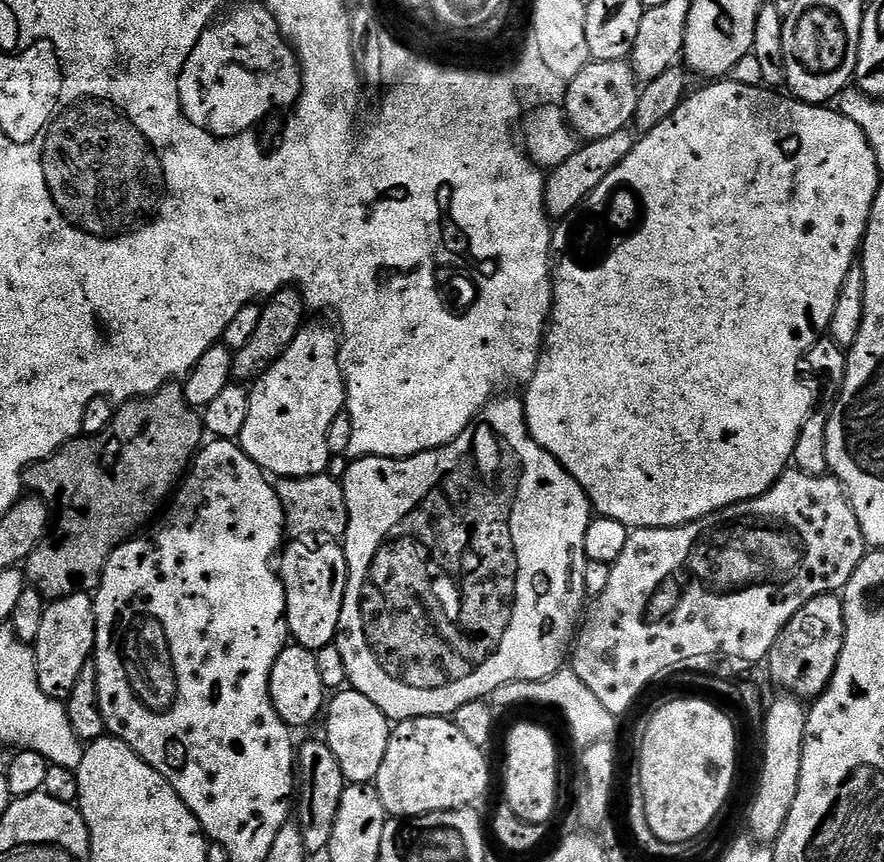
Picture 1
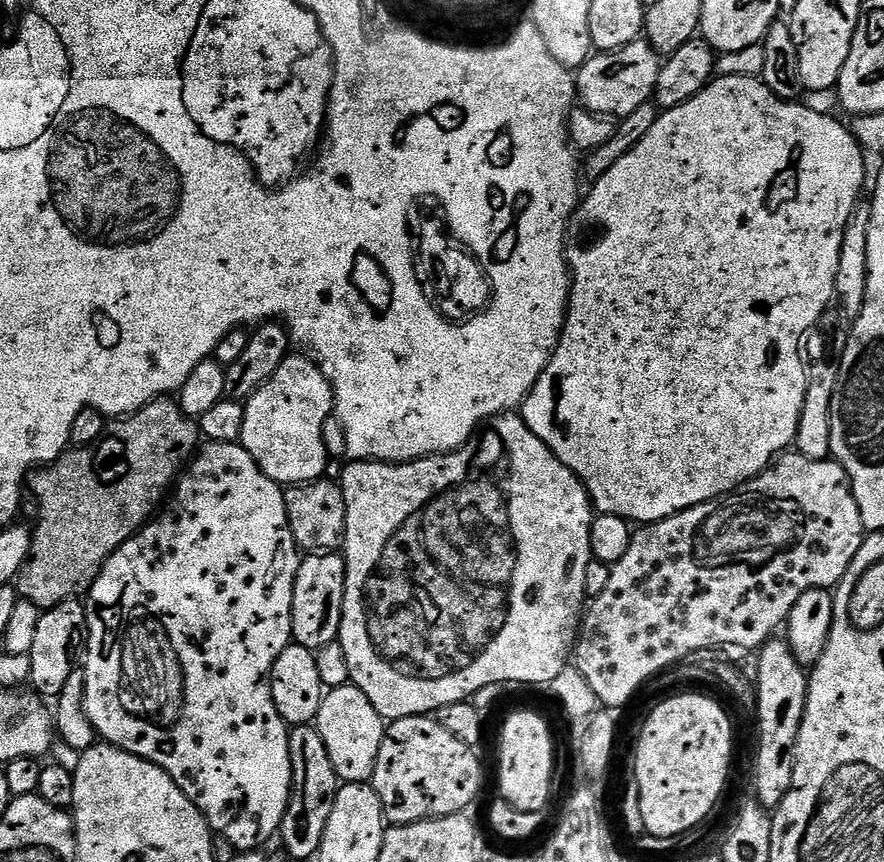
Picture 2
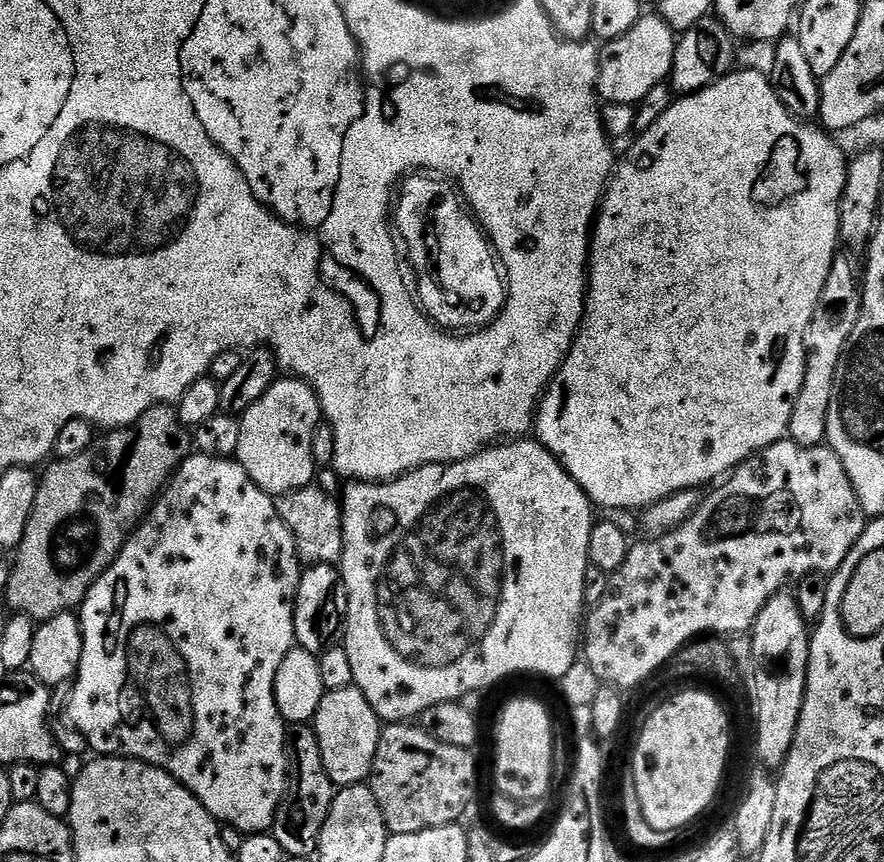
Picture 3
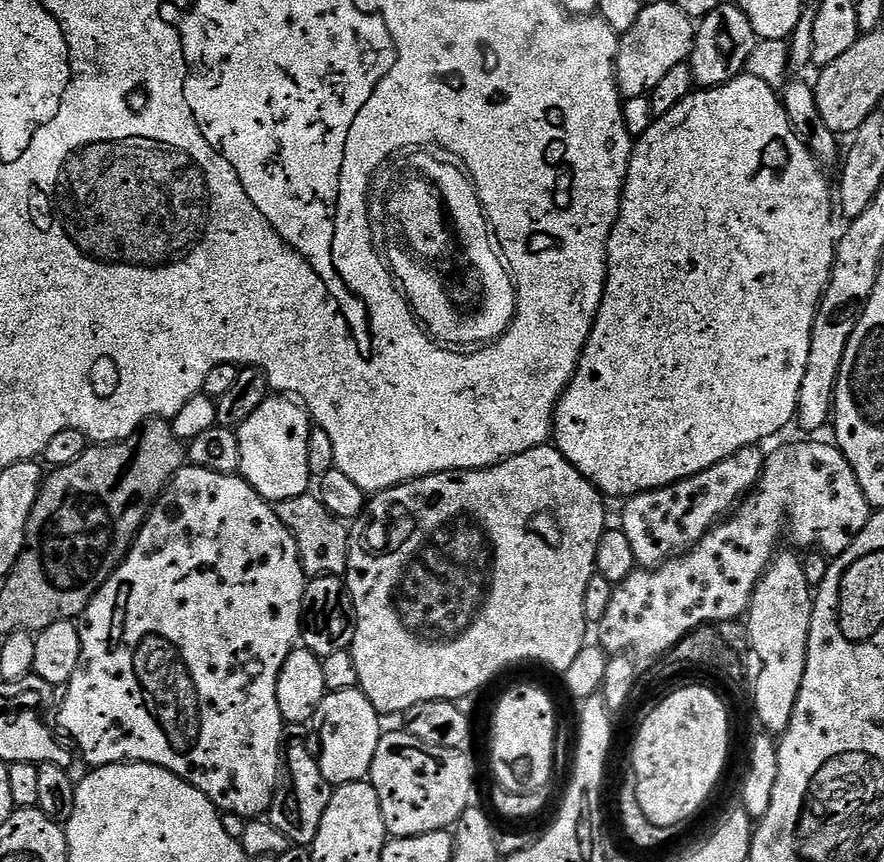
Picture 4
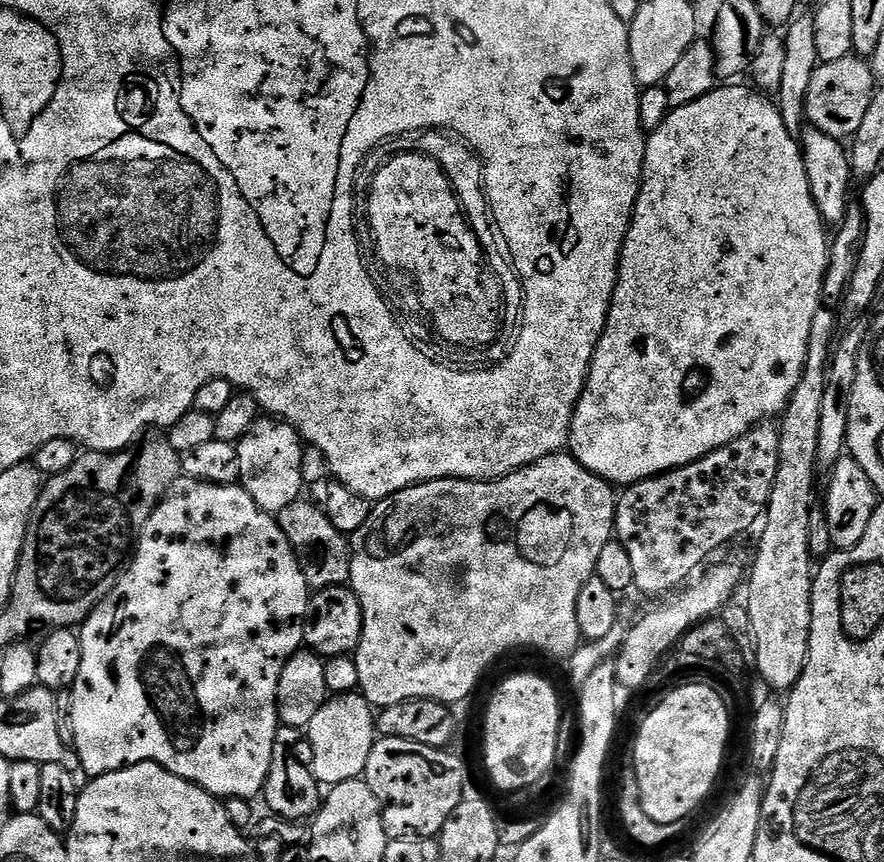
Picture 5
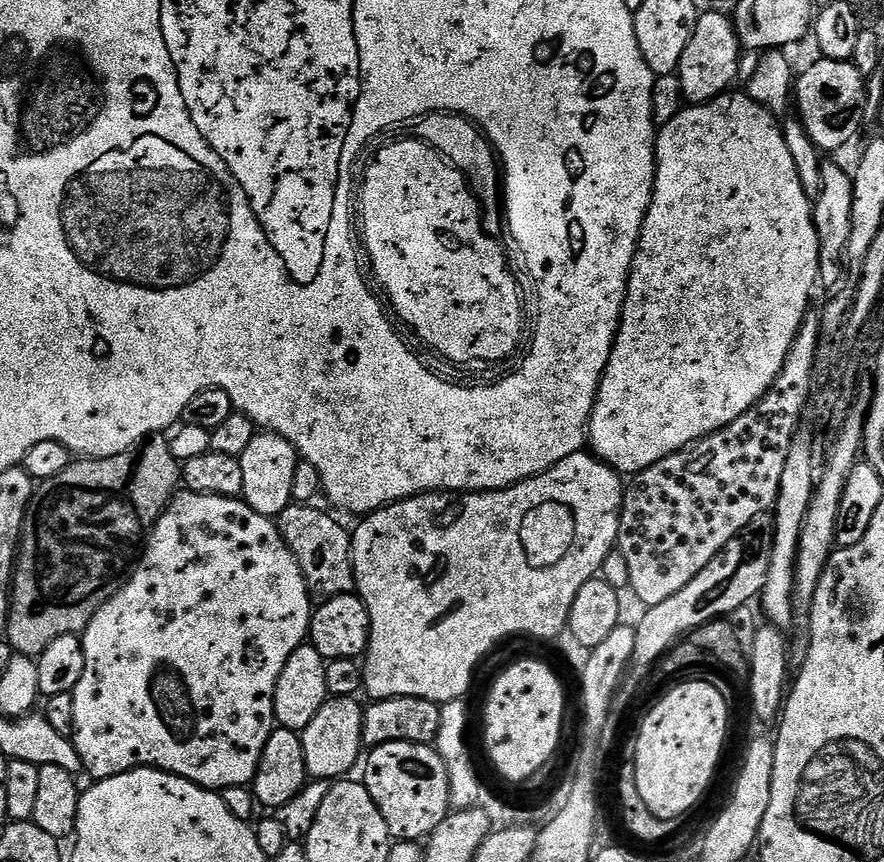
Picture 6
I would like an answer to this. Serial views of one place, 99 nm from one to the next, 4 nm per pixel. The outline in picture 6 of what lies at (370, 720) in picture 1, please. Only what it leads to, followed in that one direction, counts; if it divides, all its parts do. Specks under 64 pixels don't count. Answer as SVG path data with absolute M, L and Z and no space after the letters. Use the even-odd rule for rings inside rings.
M333 696L314 714L314 718L300 732L302 750L306 758L306 770L312 780L339 781L347 777L352 767L362 760L364 739L362 738L362 718L364 708L356 696L338 698Z

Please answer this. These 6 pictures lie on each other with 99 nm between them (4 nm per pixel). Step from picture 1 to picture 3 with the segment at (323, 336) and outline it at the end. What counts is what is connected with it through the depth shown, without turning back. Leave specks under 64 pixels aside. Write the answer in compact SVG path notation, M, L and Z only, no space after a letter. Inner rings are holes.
M280 378L276 383L246 410L240 420L240 441L238 442L238 457L241 466L250 474L256 485L273 498L279 498L286 492L293 492L299 488L307 488L313 483L312 475L318 471L318 465L312 458L312 439L316 425L321 423L322 413L320 401L316 399L316 392L312 385L299 378Z

